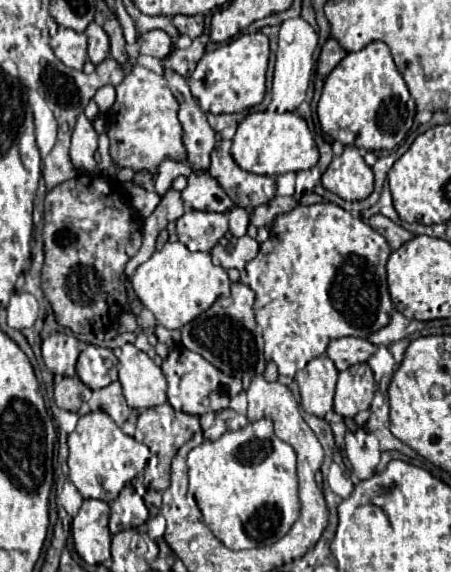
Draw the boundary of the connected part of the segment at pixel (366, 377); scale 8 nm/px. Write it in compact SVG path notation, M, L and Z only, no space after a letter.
M354 364L340 372L334 396L334 412L340 416L356 416L368 410L376 392L376 380L368 364Z

